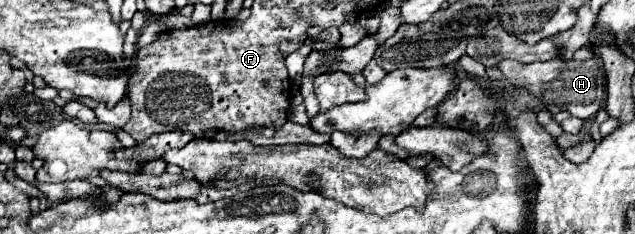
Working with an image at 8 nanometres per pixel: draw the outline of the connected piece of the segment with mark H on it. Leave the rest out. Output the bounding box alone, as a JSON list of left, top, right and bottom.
[496,55,606,119]

